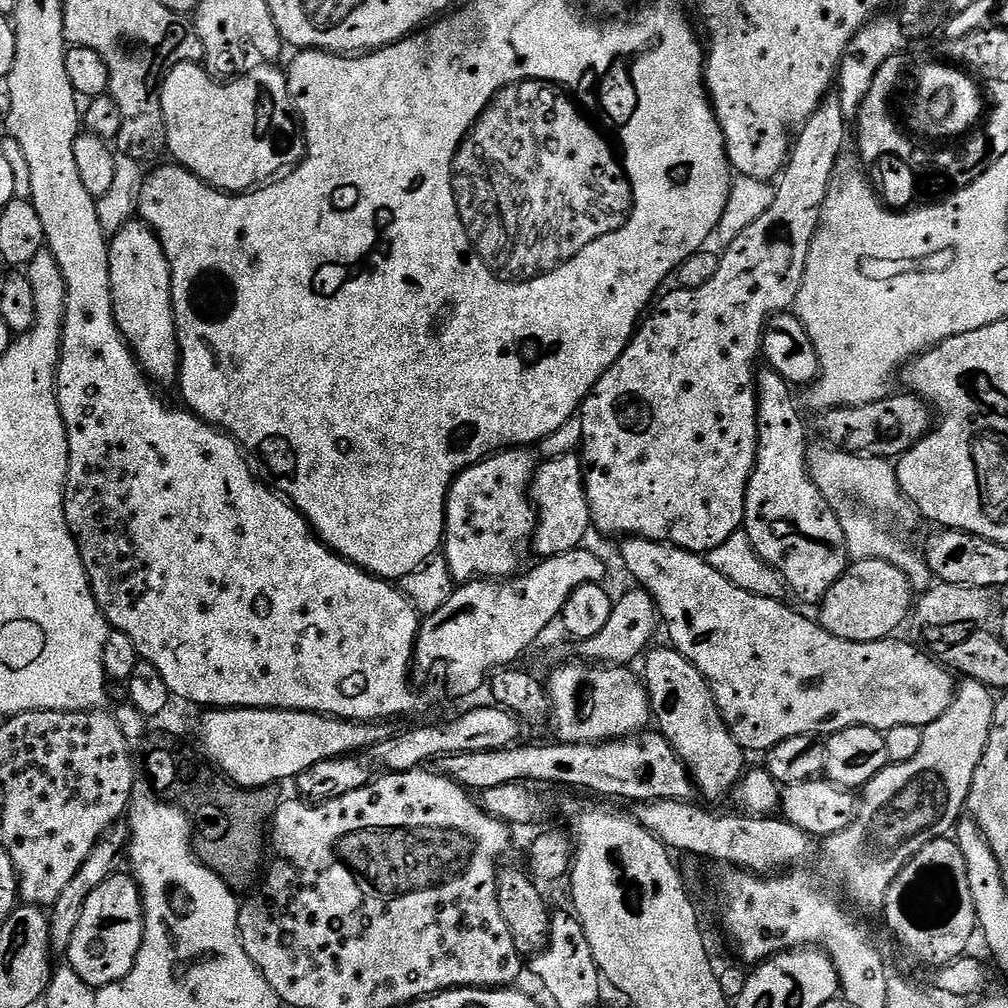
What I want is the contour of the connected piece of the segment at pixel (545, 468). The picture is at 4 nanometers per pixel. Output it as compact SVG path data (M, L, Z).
M576 452L545 459L532 476L530 489L532 507L536 510L536 531L530 541L537 557L566 554L581 547L592 528L592 515L584 485L584 462Z

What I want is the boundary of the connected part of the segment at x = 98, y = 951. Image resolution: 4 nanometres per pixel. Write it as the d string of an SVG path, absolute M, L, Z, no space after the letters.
M117 874L102 882L102 886L86 898L82 918L78 918L78 926L70 938L67 967L72 968L74 974L78 974L78 978L91 988L99 990L107 984L116 984L130 974L143 937L144 905L140 903L140 890L131 875Z

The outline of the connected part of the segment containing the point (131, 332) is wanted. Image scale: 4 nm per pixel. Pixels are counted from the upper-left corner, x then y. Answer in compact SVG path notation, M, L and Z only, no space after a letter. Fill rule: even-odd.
M139 218L128 221L111 237L108 246L110 258L110 286L112 287L112 309L116 325L141 367L153 381L168 384L180 374L180 343L176 337L176 308L172 305L172 275L170 262L162 250L162 242L156 237L152 227Z

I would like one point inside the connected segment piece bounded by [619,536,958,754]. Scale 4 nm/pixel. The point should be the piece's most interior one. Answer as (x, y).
(774, 674)

